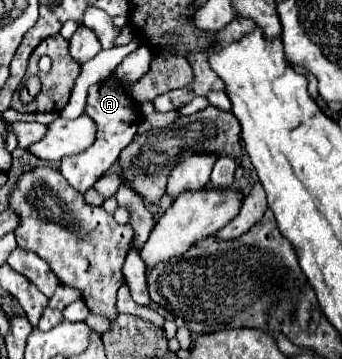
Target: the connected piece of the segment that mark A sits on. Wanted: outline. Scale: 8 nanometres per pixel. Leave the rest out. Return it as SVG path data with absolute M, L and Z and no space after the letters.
M143 44L137 50L133 50L129 56L125 56L125 60L111 72L111 76L89 88L85 114L91 116L97 124L97 140L83 154L67 156L61 160L61 174L81 194L85 194L97 182L97 178L103 176L107 168L119 158L121 150L129 142L133 142L141 124L141 116L135 112L135 100L131 98L131 82L141 80L147 74L151 60L153 60L153 50Z

